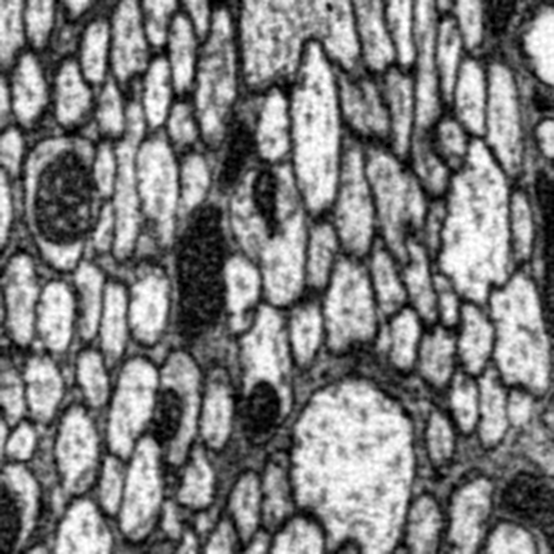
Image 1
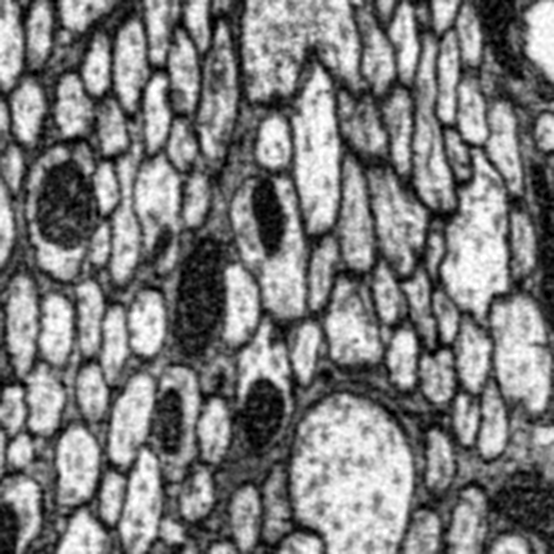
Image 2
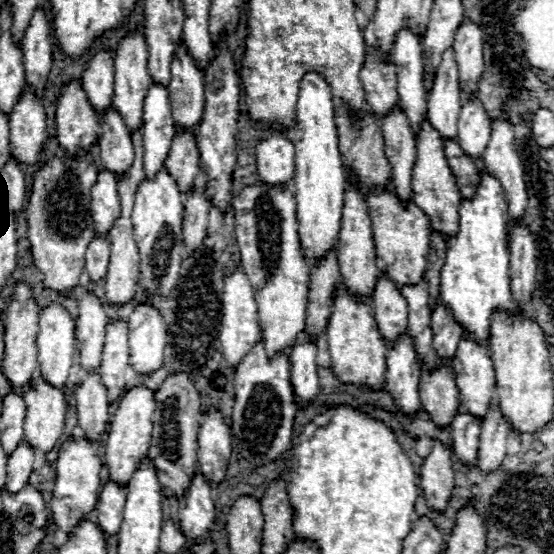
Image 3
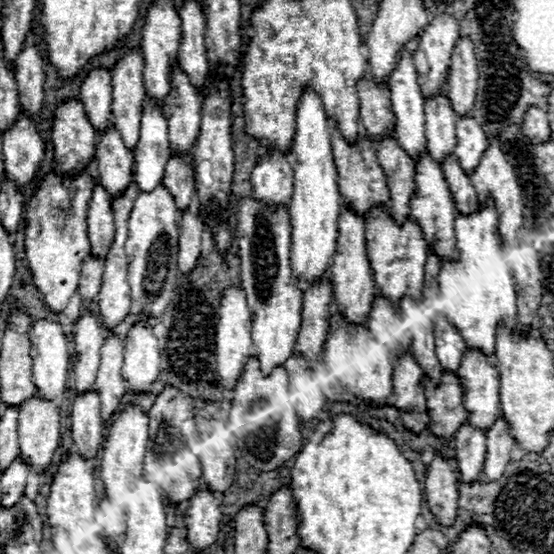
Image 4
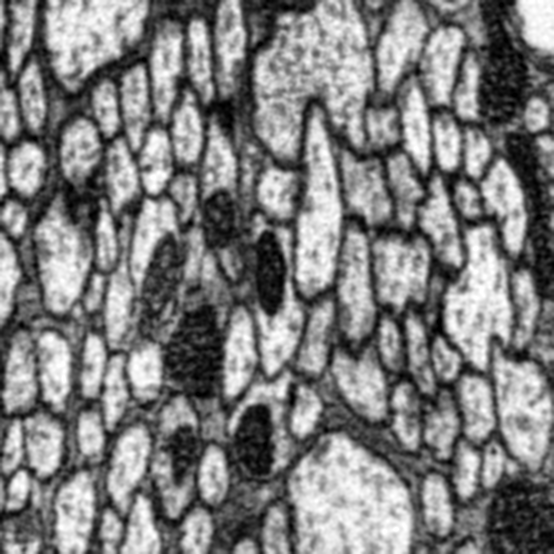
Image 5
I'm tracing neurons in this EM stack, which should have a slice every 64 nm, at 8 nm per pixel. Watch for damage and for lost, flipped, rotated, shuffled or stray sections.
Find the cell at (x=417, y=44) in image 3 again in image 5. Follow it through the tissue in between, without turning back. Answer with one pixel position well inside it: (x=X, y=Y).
(x=416, y=123)

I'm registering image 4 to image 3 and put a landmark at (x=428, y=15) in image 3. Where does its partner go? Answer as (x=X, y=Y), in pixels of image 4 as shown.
(x=423, y=18)

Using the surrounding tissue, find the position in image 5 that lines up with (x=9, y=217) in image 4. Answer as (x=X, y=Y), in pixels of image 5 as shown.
(x=14, y=214)

